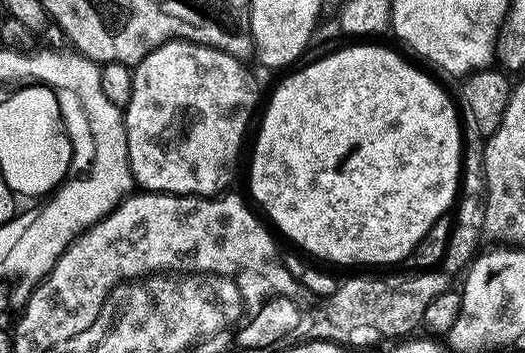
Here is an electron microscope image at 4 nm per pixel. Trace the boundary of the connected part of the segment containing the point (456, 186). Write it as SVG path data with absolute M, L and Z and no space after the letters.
M351 43L348 49L339 49L336 53L331 53L328 57L319 57L312 65L307 65L304 69L296 68L296 73L288 72L283 82L276 87L271 93L271 98L267 101L267 110L263 113L263 122L259 125L259 134L255 137L255 150L251 153L251 197L260 210L261 208L267 212L266 220L270 222L276 230L280 229L289 240L295 245L300 245L304 249L304 254L310 255L312 258L320 257L323 261L332 261L335 265L391 265L387 267L398 266L413 251L413 247L417 247L417 243L421 243L421 239L425 239L425 231L429 231L429 227L433 227L433 223L437 223L437 219L448 216L452 212L453 206L456 204L457 198L461 192L461 170L464 168L464 130L461 128L461 114L457 108L456 102L430 77L427 73L422 73L415 65L410 65L405 58L399 53L394 53L391 49L386 49L383 45L371 45L375 43Z

